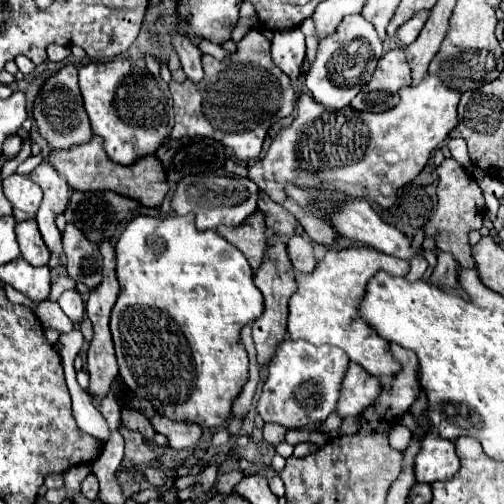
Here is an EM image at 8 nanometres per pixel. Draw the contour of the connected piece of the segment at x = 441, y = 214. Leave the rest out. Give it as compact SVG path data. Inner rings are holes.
M452 157L444 159L444 163L436 167L436 171L438 171L438 209L424 227L424 235L430 237L440 251L450 251L462 263L464 269L472 269L474 259L470 251L468 233L472 229L482 229L482 219L486 215L482 191L476 185L474 177L464 167L460 167Z

